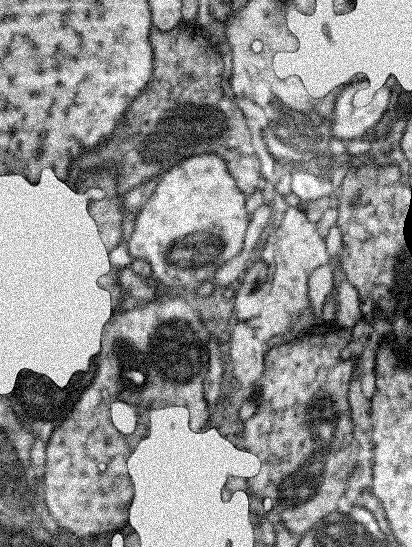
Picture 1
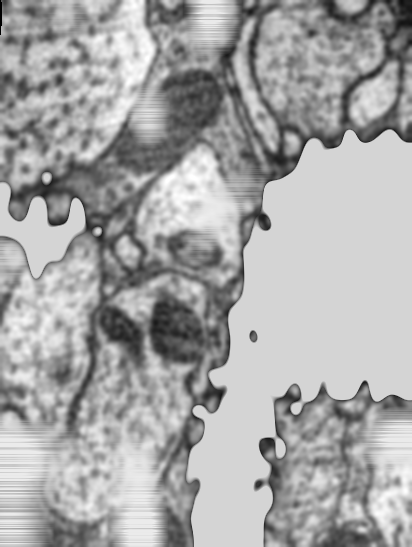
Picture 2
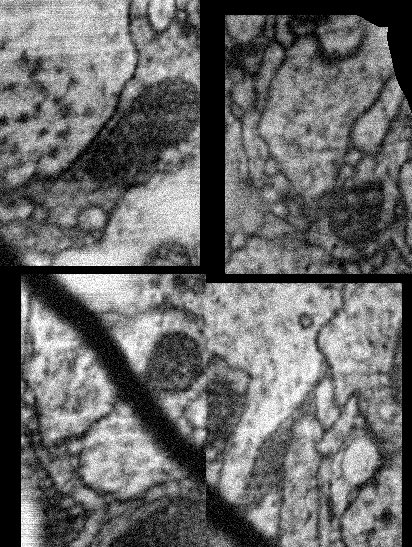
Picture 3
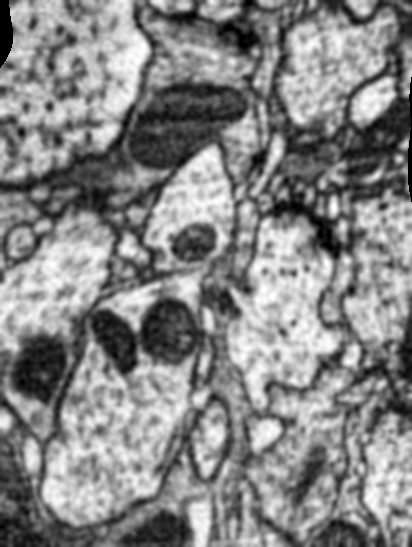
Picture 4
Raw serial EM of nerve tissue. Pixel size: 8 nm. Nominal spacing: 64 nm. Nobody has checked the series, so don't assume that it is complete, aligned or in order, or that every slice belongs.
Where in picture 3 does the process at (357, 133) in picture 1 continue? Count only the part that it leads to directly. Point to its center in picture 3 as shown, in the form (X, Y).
(369, 134)

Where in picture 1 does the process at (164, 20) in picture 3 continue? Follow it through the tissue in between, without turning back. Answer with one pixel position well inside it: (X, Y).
(166, 5)

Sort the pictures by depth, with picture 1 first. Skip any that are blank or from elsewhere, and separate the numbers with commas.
1, 4, 2, 3

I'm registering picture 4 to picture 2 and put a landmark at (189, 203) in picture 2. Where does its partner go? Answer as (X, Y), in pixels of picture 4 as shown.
(194, 200)

